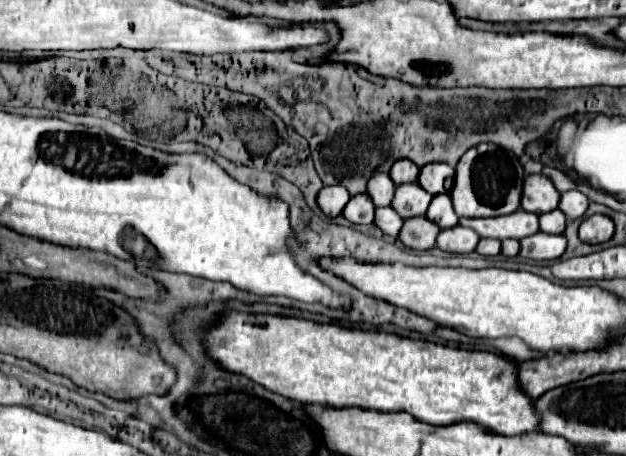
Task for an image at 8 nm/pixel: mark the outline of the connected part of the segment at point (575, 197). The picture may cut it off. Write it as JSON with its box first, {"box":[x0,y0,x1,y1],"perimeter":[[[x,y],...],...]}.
{"box":[559,190,589,220],"perimeter":[[[569,190],[569,192],[563,192],[561,194],[561,200],[559,200],[559,210],[567,216],[567,220],[575,220],[575,218],[581,218],[585,214],[589,206],[589,200],[585,194],[581,194],[579,190]]]}

